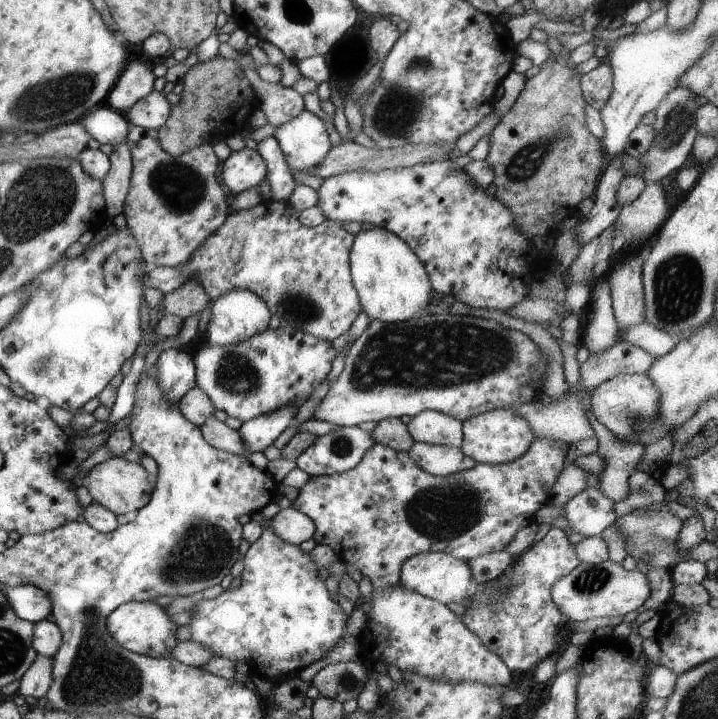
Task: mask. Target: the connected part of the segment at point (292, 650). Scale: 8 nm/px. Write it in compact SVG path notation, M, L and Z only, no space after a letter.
M266 527L259 538L252 542L241 558L240 583L232 591L222 590L215 598L202 598L194 607L189 621L191 639L205 645L217 657L237 660L243 658L249 668L249 676L256 674L261 678L271 678L279 682L318 660L341 638L348 618L333 601L324 583L317 579L317 569L297 545L283 542Z

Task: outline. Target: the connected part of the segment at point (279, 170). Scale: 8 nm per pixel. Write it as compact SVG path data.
M272 135L262 140L257 143L256 151L265 161L265 178L271 187L269 200L286 201L296 184L293 183L293 177L285 164L284 154L279 148L277 139Z

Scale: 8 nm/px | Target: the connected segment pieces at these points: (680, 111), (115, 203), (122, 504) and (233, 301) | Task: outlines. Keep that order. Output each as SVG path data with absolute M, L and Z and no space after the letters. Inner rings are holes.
M675 85L663 98L659 106L654 109L655 122L651 125L654 128L655 138L649 146L649 150L641 155L641 164L644 164L645 171L639 176L646 184L653 183L669 174L671 170L677 170L685 158L689 156L694 138L697 136L694 112L698 109L697 103L693 101L694 92L686 86Z
M126 143L113 148L108 156L110 169L100 180L106 206L106 215L113 218L122 212L123 201L130 185L132 158Z
M109 457L90 468L87 475L83 477L82 484L89 491L92 502L118 515L131 510L138 511L149 502L152 488L147 481L147 475L139 462L127 461L121 457Z
M245 289L225 291L225 294L210 301L208 306L210 316L203 331L210 345L237 344L267 327L271 315L265 301Z

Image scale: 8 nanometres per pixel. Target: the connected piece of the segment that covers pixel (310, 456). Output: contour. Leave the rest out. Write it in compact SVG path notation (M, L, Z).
M357 425L338 426L327 434L316 436L314 441L294 460L296 467L310 477L324 477L352 469L374 442L370 432L362 430Z

